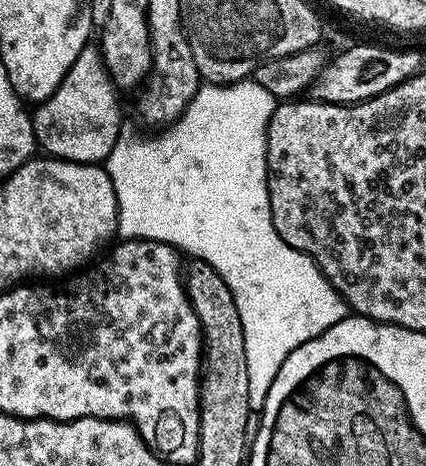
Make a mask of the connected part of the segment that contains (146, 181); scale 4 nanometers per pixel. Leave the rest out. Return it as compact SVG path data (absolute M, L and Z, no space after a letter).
M243 81L241 83L206 83L199 86L198 92L192 97L192 101L184 109L184 113L175 123L169 124L165 129L159 130L158 136L150 135L127 135L122 133L115 141L108 158L104 162L109 179L116 189L118 205L118 230L117 234L127 239L155 239L161 243L169 243L170 246L178 248L179 252L195 259L203 259L208 265L214 267L216 273L224 279L228 289L234 295L236 310L240 315L240 322L244 331L244 350L248 365L248 405L251 412L261 412L262 406L266 403L268 389L272 389L272 381L276 381L276 373L280 373L280 365L293 351L300 345L315 339L320 333L324 333L332 325L336 325L340 320L347 318L348 304L335 289L322 270L314 263L309 255L303 251L292 249L288 241L280 237L276 225L272 221L270 212L270 194L266 188L266 130L270 124L270 118L274 112L276 100L261 85L253 81Z

